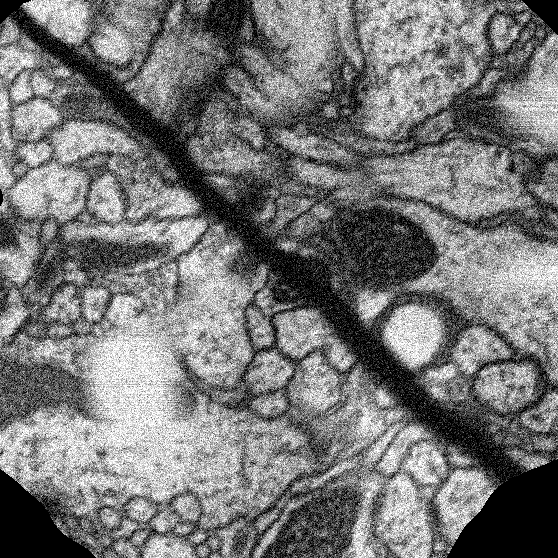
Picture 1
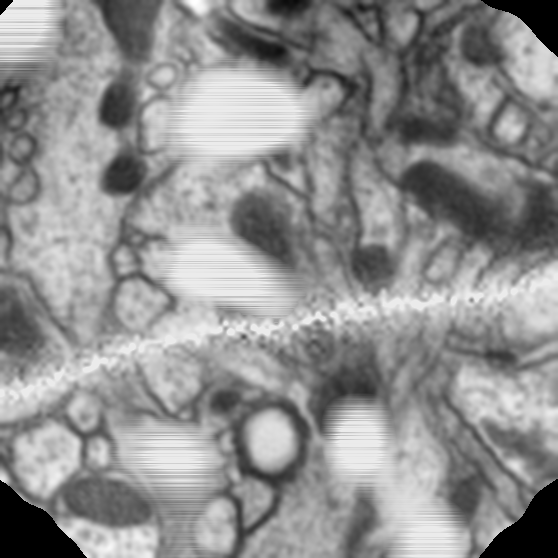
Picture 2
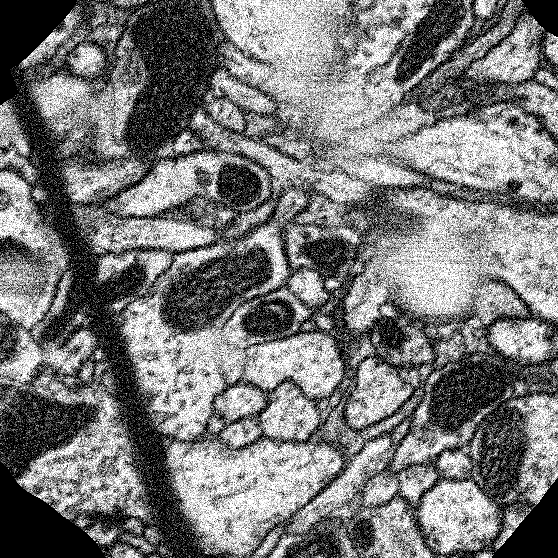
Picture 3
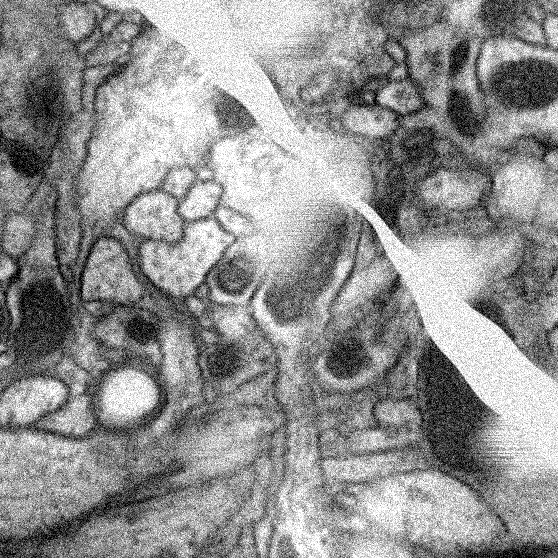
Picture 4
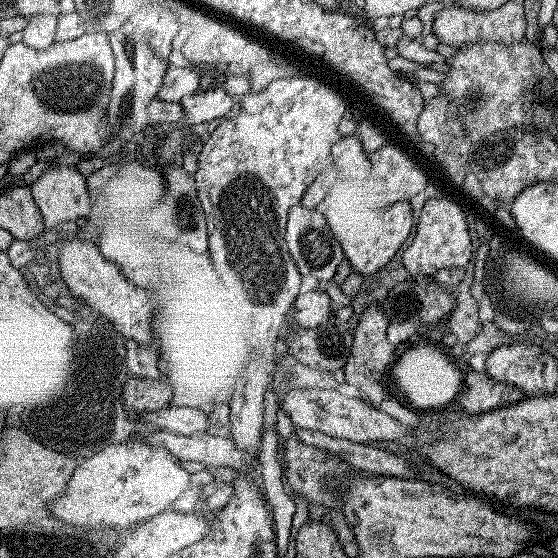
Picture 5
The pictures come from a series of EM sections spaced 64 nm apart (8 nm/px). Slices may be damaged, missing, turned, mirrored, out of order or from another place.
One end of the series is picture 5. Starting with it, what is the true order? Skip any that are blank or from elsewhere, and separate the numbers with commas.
5, 4, 3, 2, 1

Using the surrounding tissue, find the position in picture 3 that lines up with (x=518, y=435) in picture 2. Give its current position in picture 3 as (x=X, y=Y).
(x=412, y=45)

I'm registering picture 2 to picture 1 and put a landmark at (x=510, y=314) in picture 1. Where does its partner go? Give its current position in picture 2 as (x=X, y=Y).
(x=284, y=522)

